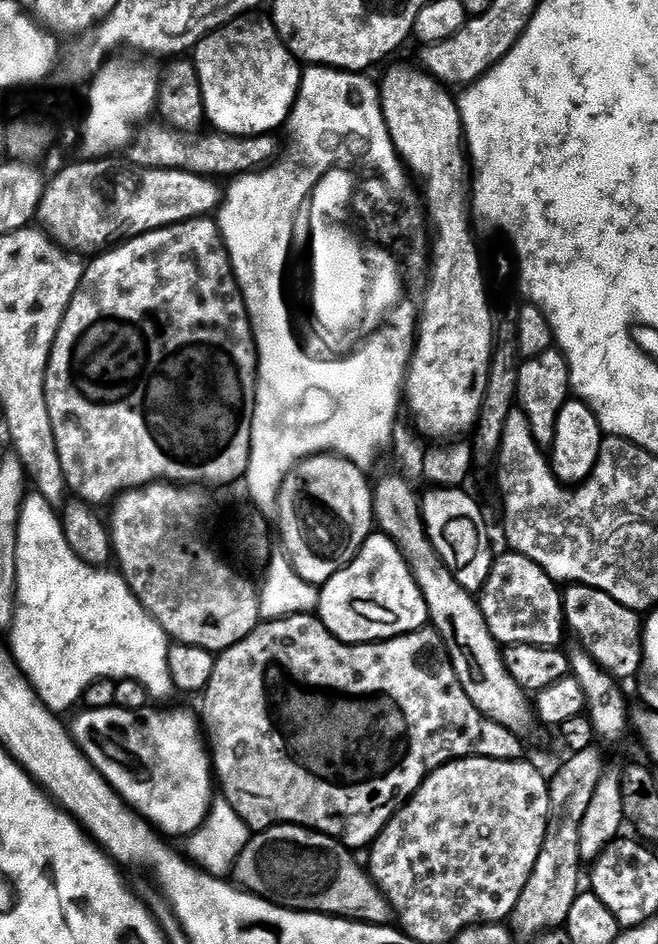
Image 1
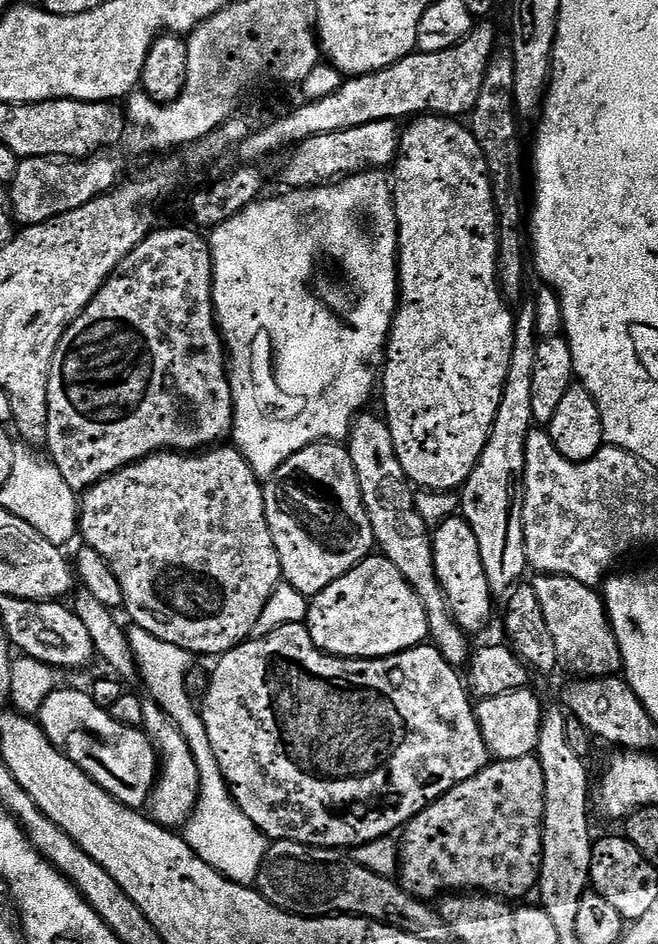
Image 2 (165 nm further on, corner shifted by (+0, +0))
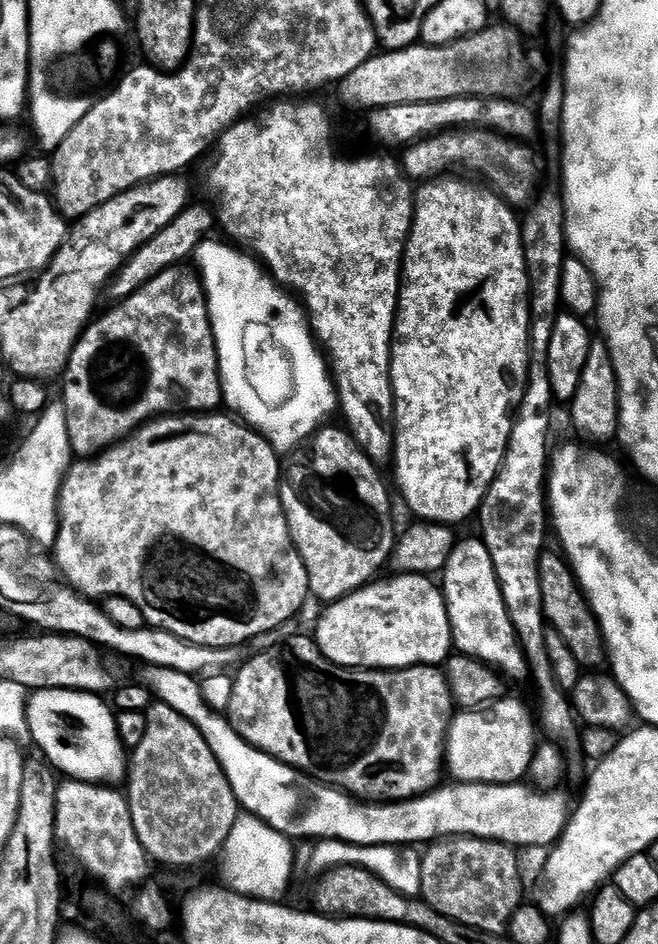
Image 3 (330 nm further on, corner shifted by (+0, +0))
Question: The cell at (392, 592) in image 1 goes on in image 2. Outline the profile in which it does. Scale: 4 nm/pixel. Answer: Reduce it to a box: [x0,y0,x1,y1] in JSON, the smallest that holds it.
[306,554,430,658]

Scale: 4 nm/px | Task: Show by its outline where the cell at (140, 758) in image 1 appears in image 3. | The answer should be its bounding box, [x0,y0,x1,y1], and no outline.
[28,690,126,786]

